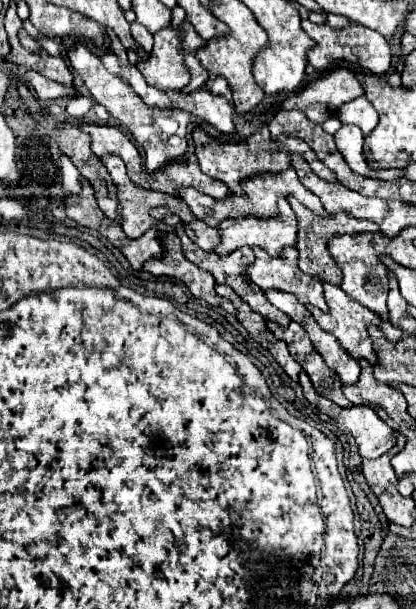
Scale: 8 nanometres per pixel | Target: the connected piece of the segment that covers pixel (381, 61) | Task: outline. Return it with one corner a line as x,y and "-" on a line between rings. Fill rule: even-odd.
304,20
302,28
312,40
316,40
316,46
308,52
308,62
320,72
332,68
338,62
352,62
352,64
358,64
358,66
374,72
374,74
386,74
388,68
390,68
390,62
392,62
390,44
386,42
386,38
380,32
376,32
372,28
358,26
358,24
348,24
342,30
334,30
326,24
322,24
322,26
312,24
310,20

